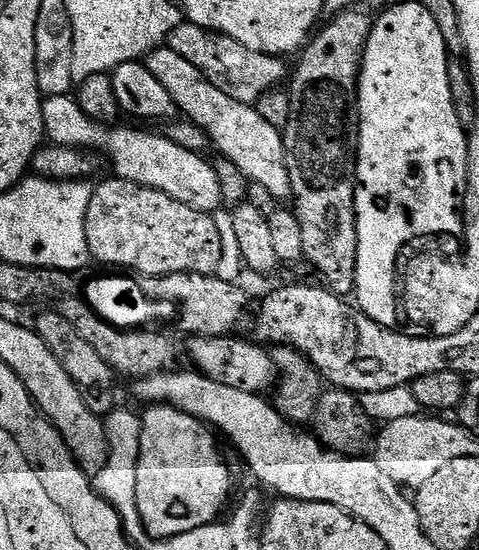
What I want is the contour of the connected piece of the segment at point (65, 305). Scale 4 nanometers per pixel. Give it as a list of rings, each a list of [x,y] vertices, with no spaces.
[[[81,296],[63,297],[60,301],[60,312],[76,332],[100,354],[100,359],[108,363],[108,367],[114,370],[119,378],[141,379],[151,377],[157,373],[167,372],[174,361],[174,345],[166,341],[162,333],[149,333],[146,327],[118,328],[93,310],[93,307]]]

